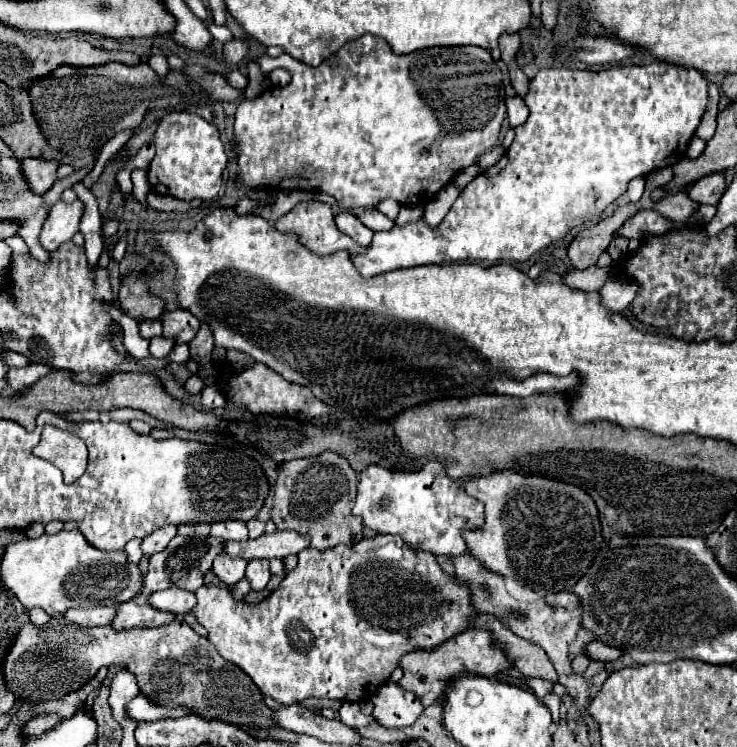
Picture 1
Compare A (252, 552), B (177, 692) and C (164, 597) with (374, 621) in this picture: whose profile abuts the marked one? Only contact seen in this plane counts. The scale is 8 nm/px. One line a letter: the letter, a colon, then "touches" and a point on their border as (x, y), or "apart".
A: touches (302, 550)
B: touches (235, 664)
C: touches (196, 601)

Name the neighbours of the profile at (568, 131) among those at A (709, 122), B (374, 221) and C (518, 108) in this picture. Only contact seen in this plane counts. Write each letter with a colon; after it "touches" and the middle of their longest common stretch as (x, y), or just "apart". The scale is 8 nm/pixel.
A: touches (704, 110)
B: touches (384, 230)
C: touches (528, 113)

